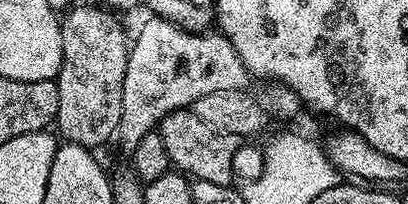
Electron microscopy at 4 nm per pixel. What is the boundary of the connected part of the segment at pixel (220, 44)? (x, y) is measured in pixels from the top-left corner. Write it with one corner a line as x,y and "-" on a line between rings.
149,18
131,40
116,139
121,140
125,154
131,154
139,138
154,131
168,112
188,109
211,90
244,89
245,79
247,73
235,46
220,31
189,32
169,20

